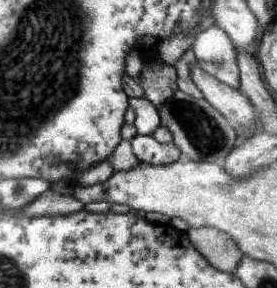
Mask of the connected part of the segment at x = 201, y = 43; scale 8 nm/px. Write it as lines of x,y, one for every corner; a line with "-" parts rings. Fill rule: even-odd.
212,25
196,35
191,46
197,65
225,85
240,89
236,46
229,34

